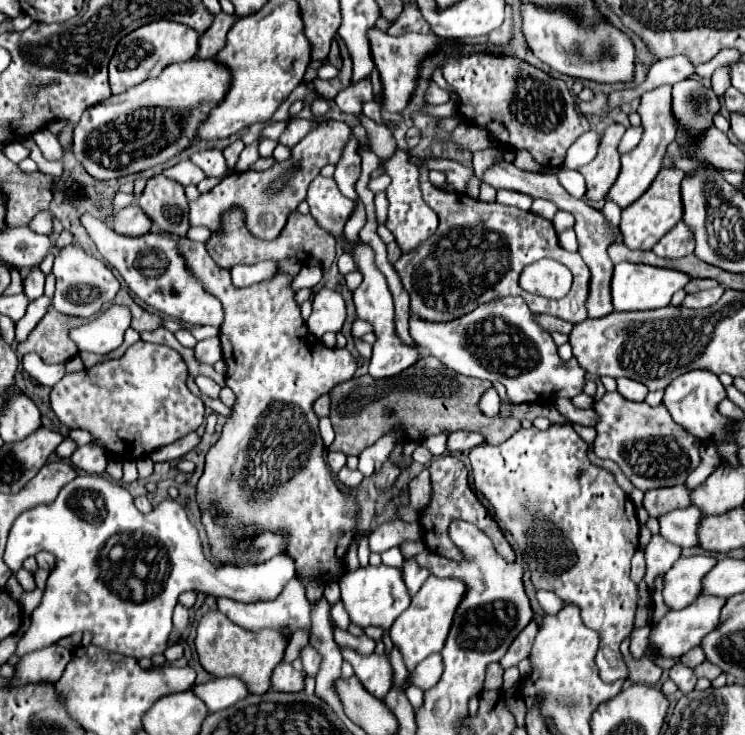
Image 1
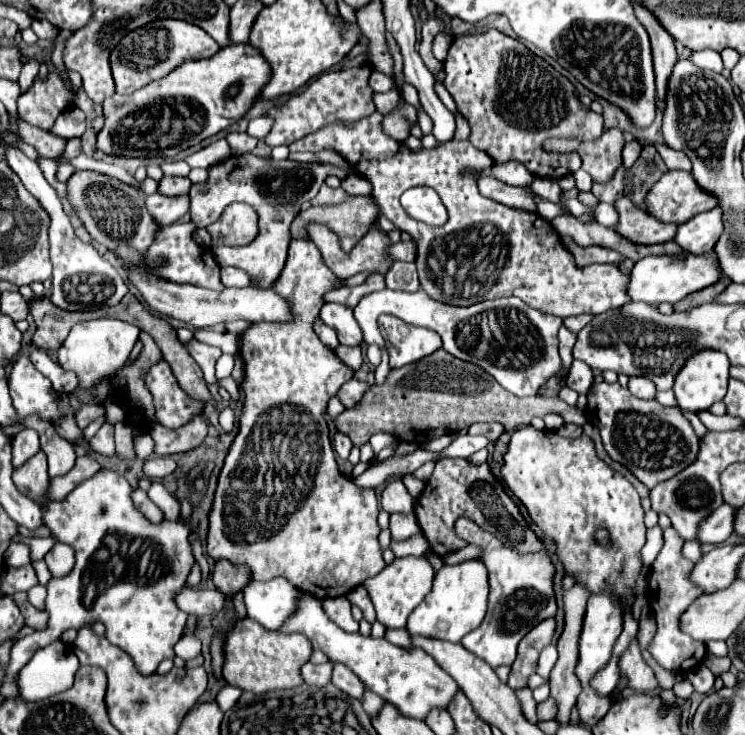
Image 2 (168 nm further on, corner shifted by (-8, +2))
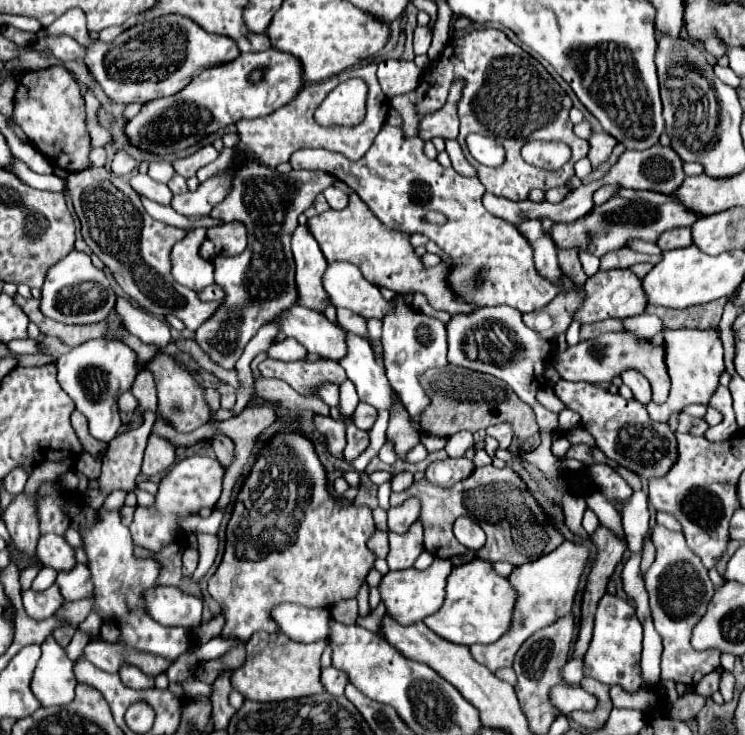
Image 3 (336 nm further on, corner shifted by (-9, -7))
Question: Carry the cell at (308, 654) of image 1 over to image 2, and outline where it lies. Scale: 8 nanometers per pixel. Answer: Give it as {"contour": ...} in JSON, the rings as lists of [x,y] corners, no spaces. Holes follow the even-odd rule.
{"contour":[[[335,662],[333,664],[331,682],[333,682],[333,686],[337,686],[345,694],[349,694],[351,698],[361,698],[361,694],[363,694],[361,680],[345,664],[341,664],[341,662]]]}

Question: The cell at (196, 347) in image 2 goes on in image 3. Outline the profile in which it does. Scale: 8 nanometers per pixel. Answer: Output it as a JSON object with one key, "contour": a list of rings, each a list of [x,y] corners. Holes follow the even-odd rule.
{"contour":[[[118,297],[114,311],[122,319],[124,327],[130,333],[134,333],[136,337],[140,337],[144,343],[156,343],[158,347],[164,347],[164,345],[168,345],[168,341],[172,341],[168,323],[164,323],[162,319],[158,319],[142,309],[132,307],[128,299]]]}

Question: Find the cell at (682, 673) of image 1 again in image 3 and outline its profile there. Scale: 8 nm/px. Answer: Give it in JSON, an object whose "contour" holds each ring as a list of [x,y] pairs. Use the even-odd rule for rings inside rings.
{"contour":[[[718,669],[718,671],[714,671],[714,673],[710,673],[710,675],[706,675],[706,677],[696,685],[696,693],[704,695],[704,697],[710,697],[714,691],[718,691],[720,675],[722,675],[722,671],[720,671],[720,669]]]}

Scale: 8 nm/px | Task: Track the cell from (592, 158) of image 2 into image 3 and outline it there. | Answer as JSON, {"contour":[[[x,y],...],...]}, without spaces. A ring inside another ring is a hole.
{"contour":[[[592,133],[588,137],[588,143],[590,143],[588,159],[592,161],[592,167],[598,167],[612,153],[612,149],[616,145],[616,139],[612,135],[608,135],[608,133]]]}

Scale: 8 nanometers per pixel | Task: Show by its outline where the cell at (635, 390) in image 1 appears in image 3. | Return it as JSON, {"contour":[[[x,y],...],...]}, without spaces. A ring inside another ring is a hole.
{"contour":[[[626,369],[626,371],[622,371],[622,381],[632,389],[632,393],[634,393],[634,399],[636,401],[640,401],[640,403],[650,403],[650,399],[652,399],[652,391],[650,391],[650,383],[648,383],[648,379],[642,375],[642,373],[638,373],[638,371],[634,371],[634,369]]]}

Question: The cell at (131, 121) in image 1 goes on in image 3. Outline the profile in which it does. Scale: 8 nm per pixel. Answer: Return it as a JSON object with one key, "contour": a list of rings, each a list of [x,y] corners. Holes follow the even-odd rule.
{"contour":[[[274,49],[262,53],[242,53],[230,63],[206,69],[180,93],[146,103],[142,111],[128,121],[126,133],[140,149],[170,155],[198,143],[208,133],[238,123],[240,119],[274,113],[278,107],[284,107],[284,103],[296,99],[302,87],[302,65],[294,59],[294,55]]]}

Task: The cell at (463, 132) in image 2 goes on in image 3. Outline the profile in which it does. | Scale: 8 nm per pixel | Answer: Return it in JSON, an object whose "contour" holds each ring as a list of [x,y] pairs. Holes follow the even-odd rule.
{"contour":[[[454,81],[452,83],[446,105],[438,113],[432,113],[422,121],[420,139],[432,141],[434,137],[442,137],[442,139],[456,139],[458,137],[456,105],[462,97],[462,89],[464,89],[464,81]]]}

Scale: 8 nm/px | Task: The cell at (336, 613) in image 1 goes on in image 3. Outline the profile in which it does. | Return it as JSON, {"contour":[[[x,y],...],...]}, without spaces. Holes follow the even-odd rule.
{"contour":[[[350,599],[350,601],[340,601],[338,605],[332,607],[332,617],[336,621],[342,621],[342,623],[356,623],[356,617],[358,617],[358,605],[356,605],[356,599]]]}

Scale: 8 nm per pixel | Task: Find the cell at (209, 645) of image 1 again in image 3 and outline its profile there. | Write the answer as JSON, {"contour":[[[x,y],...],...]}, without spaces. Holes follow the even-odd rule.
{"contour":[[[258,631],[246,643],[246,663],[232,677],[232,687],[238,689],[250,701],[286,701],[306,695],[320,695],[324,687],[320,683],[320,657],[326,643],[296,643],[282,633]]]}

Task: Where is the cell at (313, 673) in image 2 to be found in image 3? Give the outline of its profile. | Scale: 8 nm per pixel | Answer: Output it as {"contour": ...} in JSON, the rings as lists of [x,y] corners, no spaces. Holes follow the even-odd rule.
{"contour":[[[326,667],[326,669],[322,669],[322,683],[328,693],[344,695],[344,687],[348,685],[348,675],[346,675],[346,671]]]}

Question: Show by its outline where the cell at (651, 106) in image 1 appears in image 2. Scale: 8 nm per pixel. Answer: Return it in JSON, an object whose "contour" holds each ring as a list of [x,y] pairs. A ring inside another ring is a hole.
{"contour":[[[643,6],[635,8],[637,20],[645,26],[649,38],[651,38],[651,50],[653,50],[653,70],[657,78],[657,100],[665,104],[665,94],[667,94],[667,82],[673,66],[677,64],[677,54],[675,54],[675,42],[673,38],[659,26],[659,22],[653,18],[649,10]]]}

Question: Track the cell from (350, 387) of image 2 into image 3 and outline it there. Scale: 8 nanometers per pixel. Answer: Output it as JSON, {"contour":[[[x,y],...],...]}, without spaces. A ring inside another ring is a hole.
{"contour":[[[360,403],[360,405],[356,407],[352,419],[354,419],[354,425],[356,425],[358,429],[370,431],[372,425],[376,423],[376,419],[378,419],[378,411],[376,411],[374,407],[370,407],[368,403]]]}

